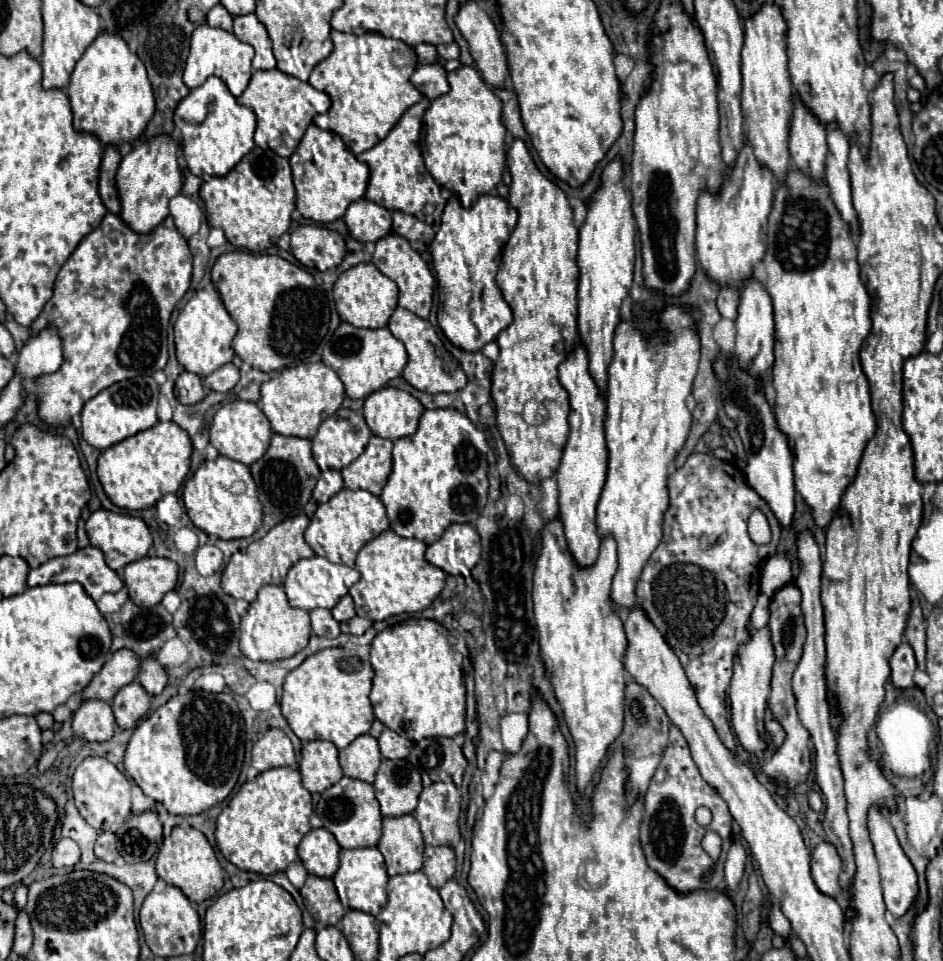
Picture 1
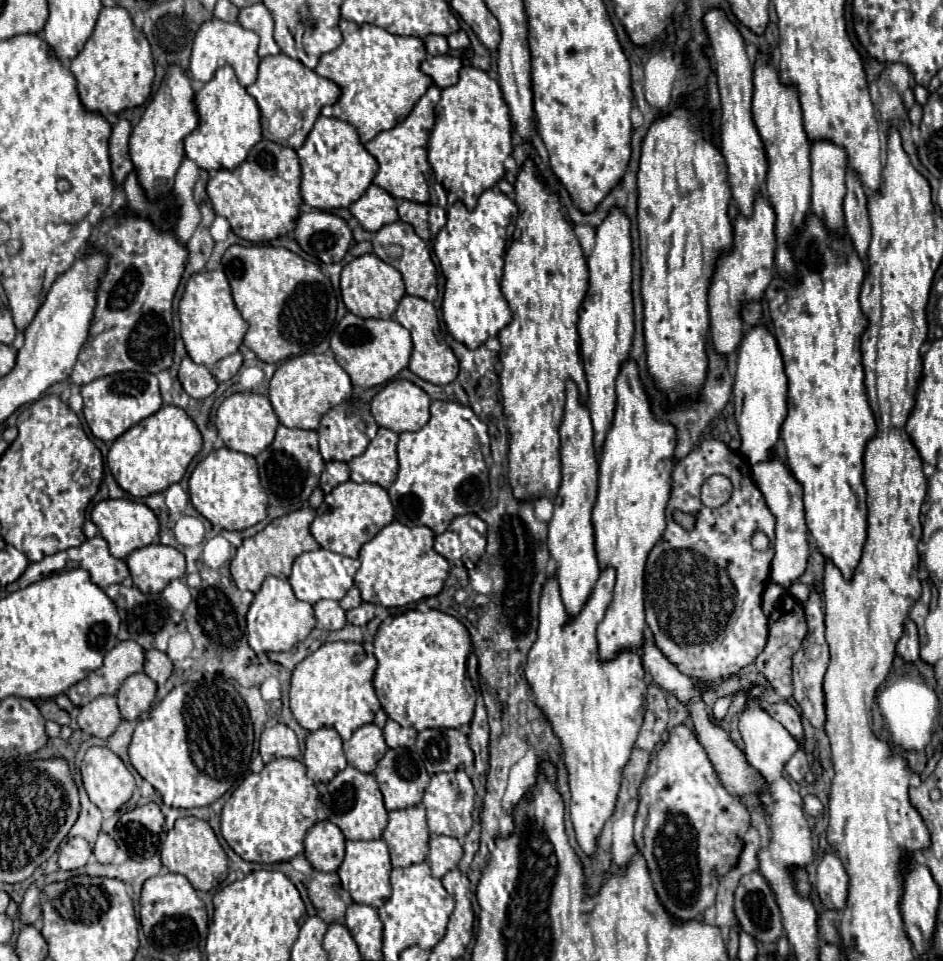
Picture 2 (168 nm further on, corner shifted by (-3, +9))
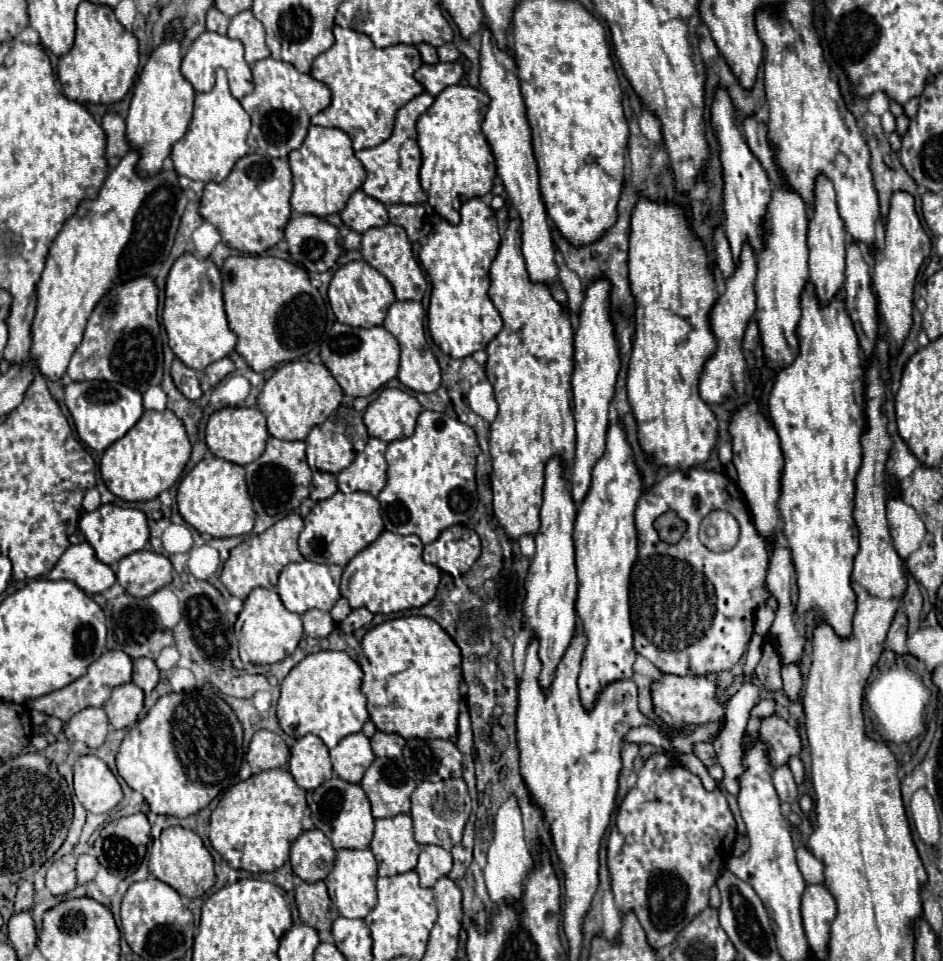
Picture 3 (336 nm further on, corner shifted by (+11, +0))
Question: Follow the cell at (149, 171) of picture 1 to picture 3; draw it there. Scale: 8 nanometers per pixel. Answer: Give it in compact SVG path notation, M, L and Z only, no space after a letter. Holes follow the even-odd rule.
M179 20L173 22L175 36L167 38L147 60L139 82L133 90L133 100L127 114L127 134L129 148L141 148L141 160L137 160L137 172L141 176L153 176L153 172L161 172L163 160L171 154L173 144L187 132L191 114L193 114L193 86L181 76L181 46L179 40L183 36L183 28Z

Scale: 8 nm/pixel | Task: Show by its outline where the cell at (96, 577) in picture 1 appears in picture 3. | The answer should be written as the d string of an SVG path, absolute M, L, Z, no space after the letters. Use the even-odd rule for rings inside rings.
M89 542L69 546L53 570L47 574L49 580L71 580L85 594L101 594L115 584L115 572L97 560L95 550Z

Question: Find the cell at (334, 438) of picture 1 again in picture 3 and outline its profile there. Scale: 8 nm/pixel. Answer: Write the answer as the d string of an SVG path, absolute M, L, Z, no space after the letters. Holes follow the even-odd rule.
M339 406L323 424L315 426L309 436L305 438L307 444L307 462L313 470L321 470L321 472L331 472L337 474L343 468L347 468L353 458L357 456L357 452L361 452L361 448L365 448L369 440L367 428L363 424L363 416L361 412L355 412L349 406Z

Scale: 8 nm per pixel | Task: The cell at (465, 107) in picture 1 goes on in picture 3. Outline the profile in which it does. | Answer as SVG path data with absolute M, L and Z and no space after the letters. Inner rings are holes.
M449 86L433 102L433 106L417 120L421 148L421 186L429 196L429 204L447 222L461 220L459 208L471 198L481 198L491 192L495 178L495 158L487 138L481 132L481 122L487 112L489 96L473 86Z

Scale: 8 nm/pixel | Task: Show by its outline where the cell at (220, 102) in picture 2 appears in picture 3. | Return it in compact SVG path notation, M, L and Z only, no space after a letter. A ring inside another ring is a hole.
M219 70L213 90L195 96L193 120L185 136L173 144L171 158L175 164L175 172L191 180L223 182L229 176L235 162L250 152L247 146L247 132L250 128L249 114L241 108L239 100L231 96L227 76L223 70Z

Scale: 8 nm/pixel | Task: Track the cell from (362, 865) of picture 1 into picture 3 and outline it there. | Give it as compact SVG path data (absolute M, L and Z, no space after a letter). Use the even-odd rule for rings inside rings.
M369 848L365 850L337 850L335 866L327 876L325 883L335 908L345 918L365 918L371 908L377 904L377 862Z

